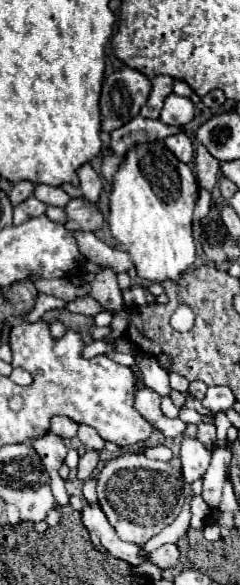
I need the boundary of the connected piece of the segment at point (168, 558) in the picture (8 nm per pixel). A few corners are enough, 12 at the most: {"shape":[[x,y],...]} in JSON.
{"shape":[[161,545],[151,563],[169,569],[179,561],[177,545]]}

